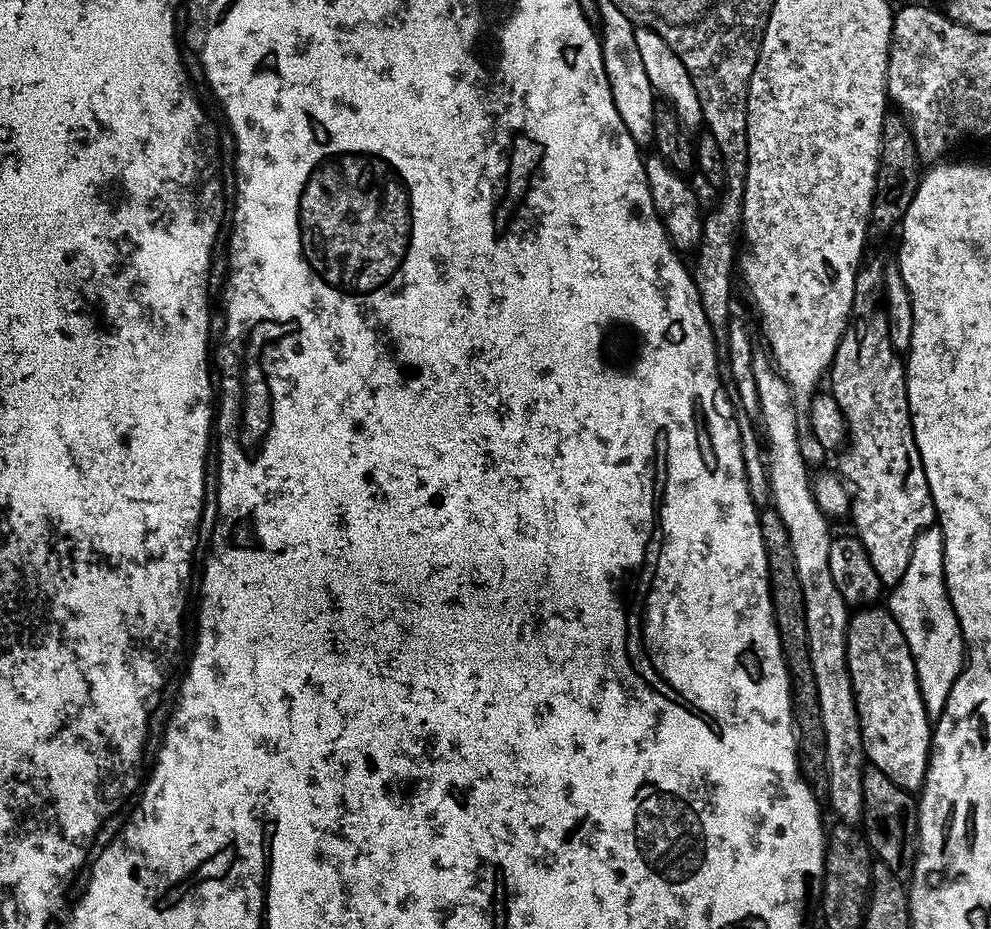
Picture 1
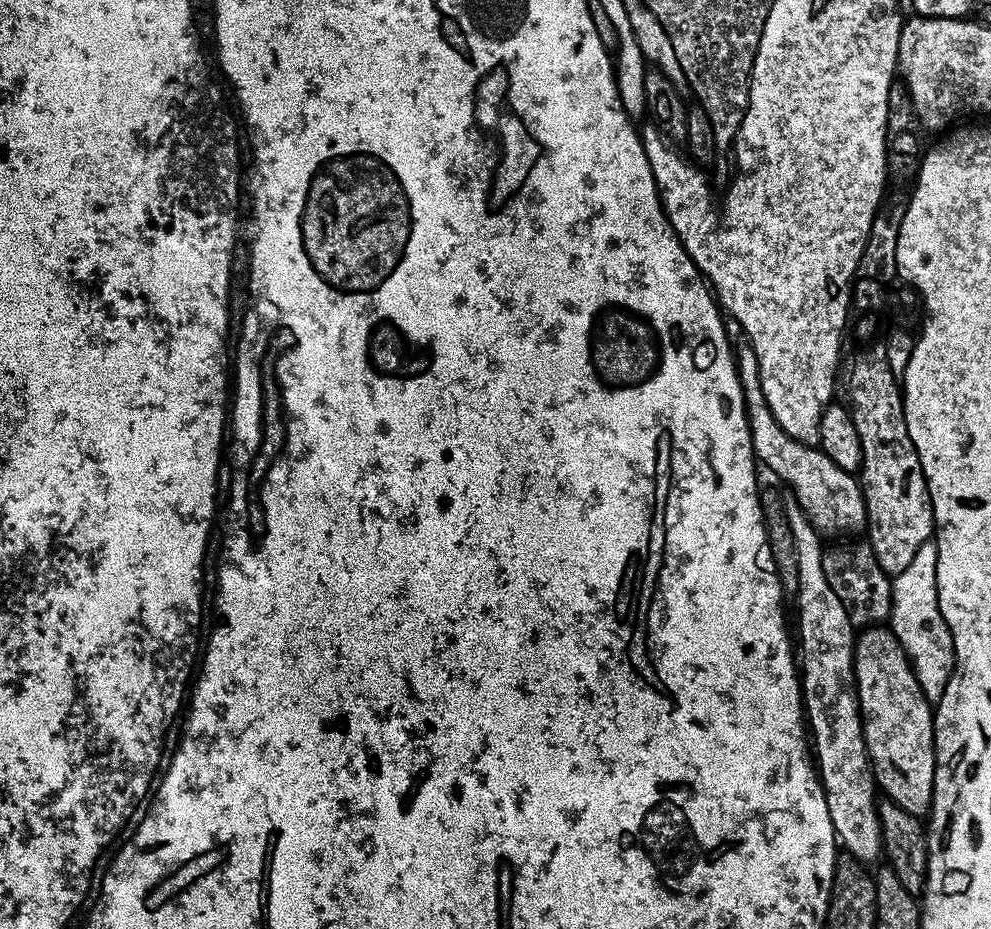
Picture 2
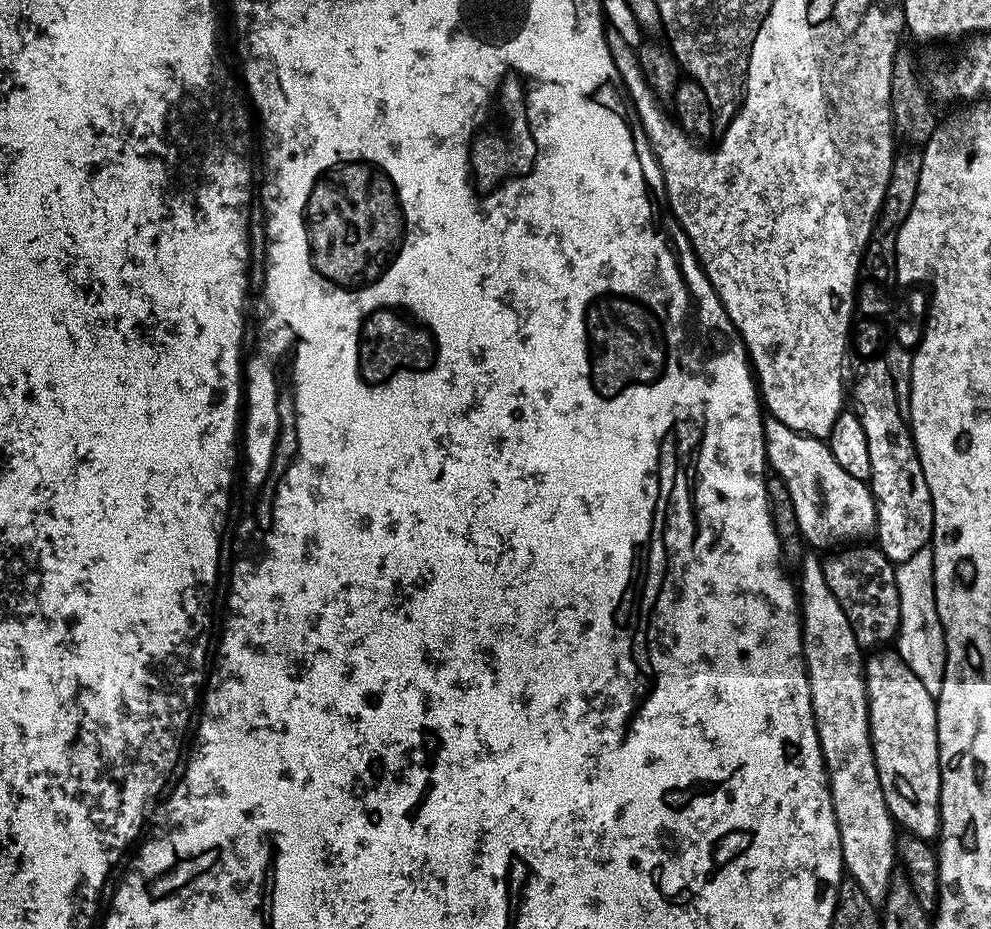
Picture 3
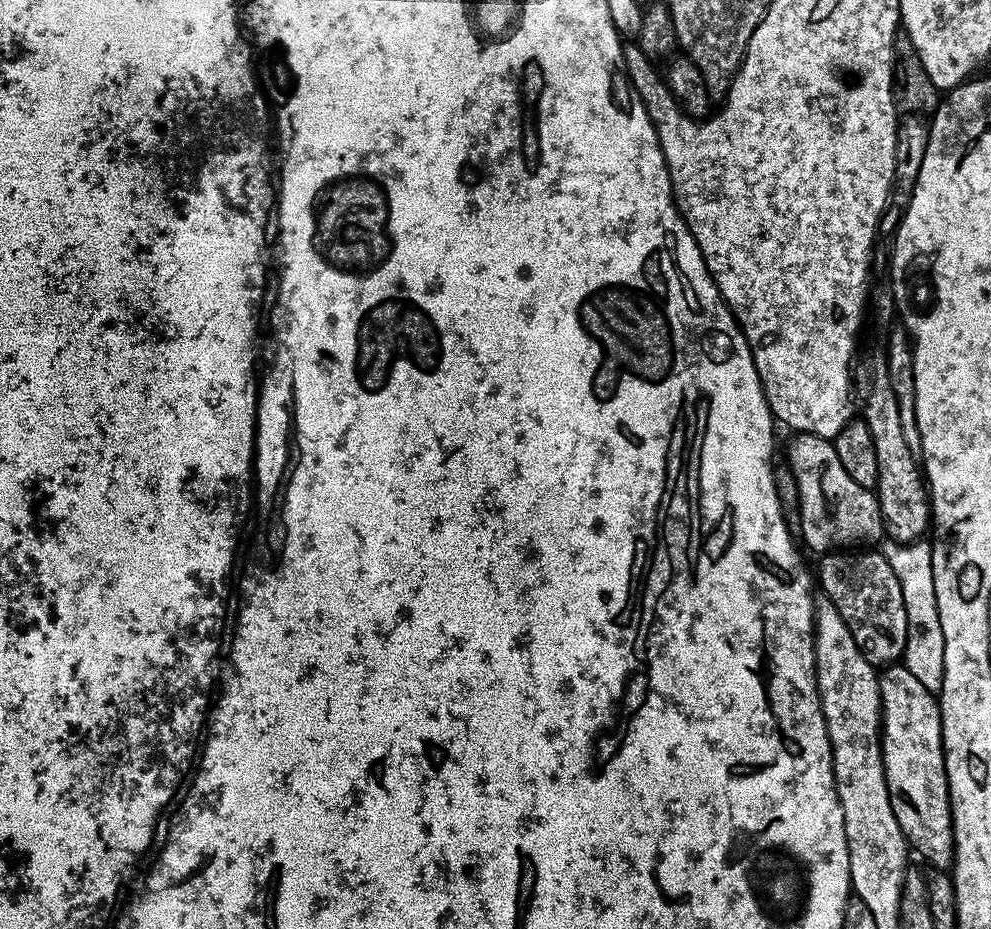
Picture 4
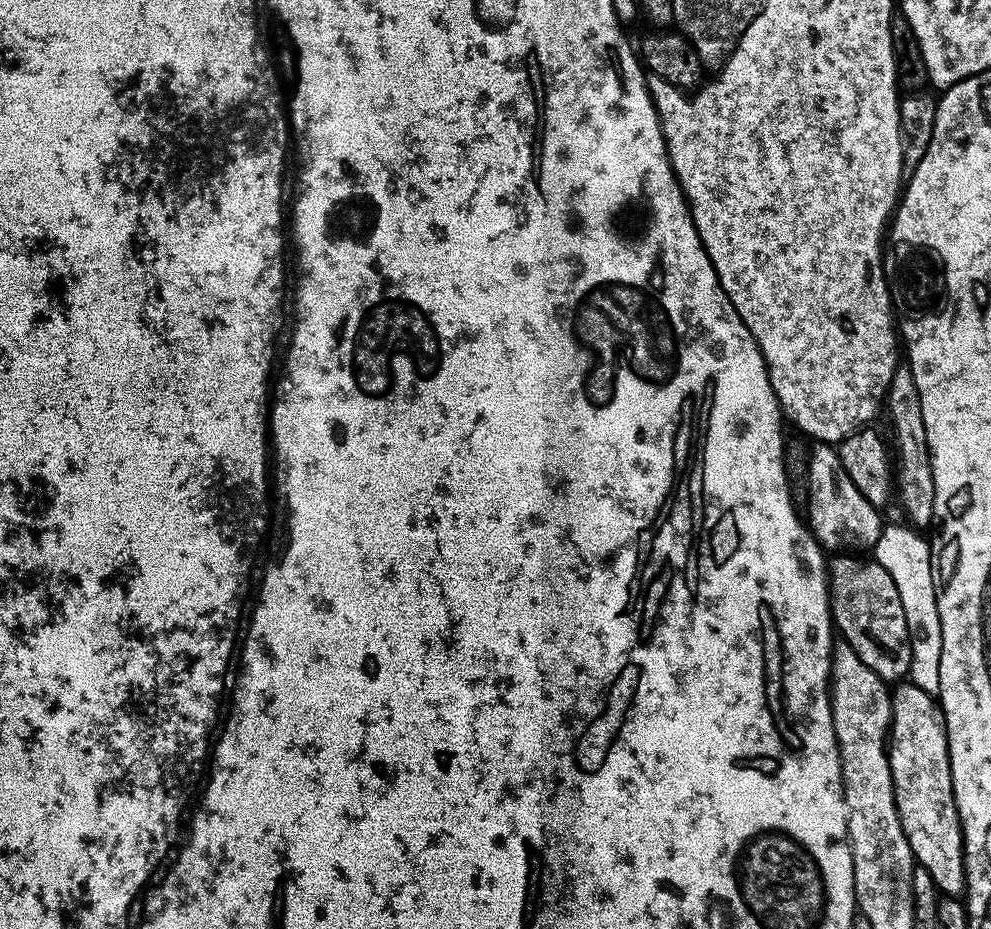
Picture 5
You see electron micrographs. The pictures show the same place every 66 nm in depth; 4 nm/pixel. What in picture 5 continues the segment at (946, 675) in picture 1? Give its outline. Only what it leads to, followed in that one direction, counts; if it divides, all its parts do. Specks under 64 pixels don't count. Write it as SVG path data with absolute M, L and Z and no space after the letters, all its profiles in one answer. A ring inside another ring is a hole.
M885 523L881 537L874 549L874 559L884 567L886 574L894 578L898 586L898 598L902 598L902 610L906 610L906 626L910 634L910 680L922 690L935 693L940 686L940 663L942 662L942 626L938 618L936 594L938 581L932 570L933 551L931 543L923 540L921 533L907 523Z

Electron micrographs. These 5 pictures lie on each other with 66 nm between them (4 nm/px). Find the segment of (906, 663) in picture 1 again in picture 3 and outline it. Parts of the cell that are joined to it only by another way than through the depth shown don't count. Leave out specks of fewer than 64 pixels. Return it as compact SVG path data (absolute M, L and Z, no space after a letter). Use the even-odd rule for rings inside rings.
M895 650L873 651L864 661L864 677L872 749L888 813L907 835L927 842L935 841L940 834L940 747L936 700Z

